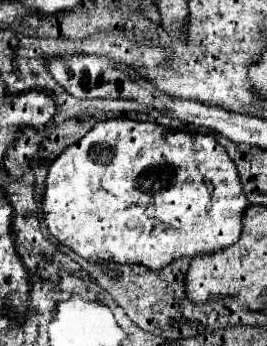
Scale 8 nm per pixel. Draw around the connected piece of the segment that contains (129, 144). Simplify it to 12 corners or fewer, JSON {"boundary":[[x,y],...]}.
{"boundary":[[98,122],[44,220],[90,262],[218,252],[248,208],[212,134]]}

